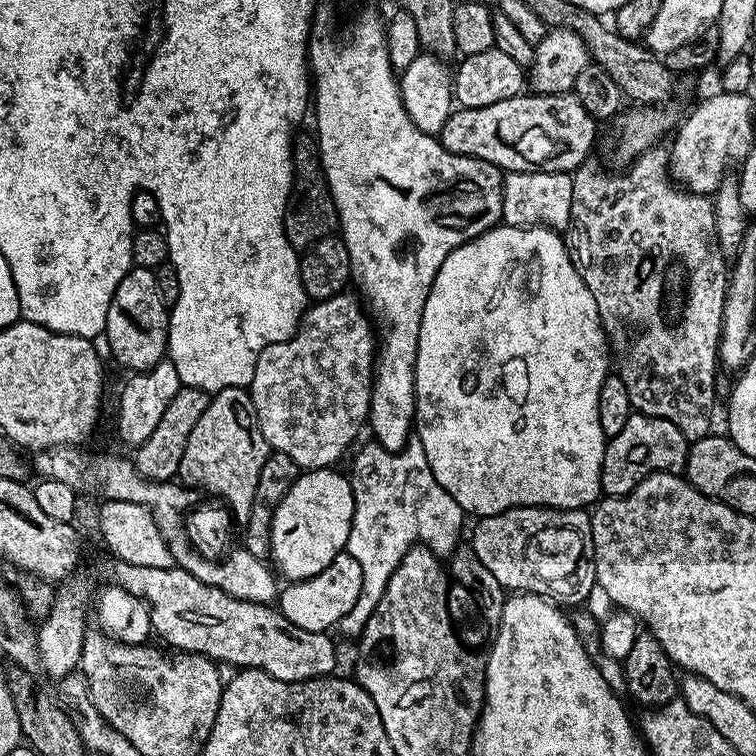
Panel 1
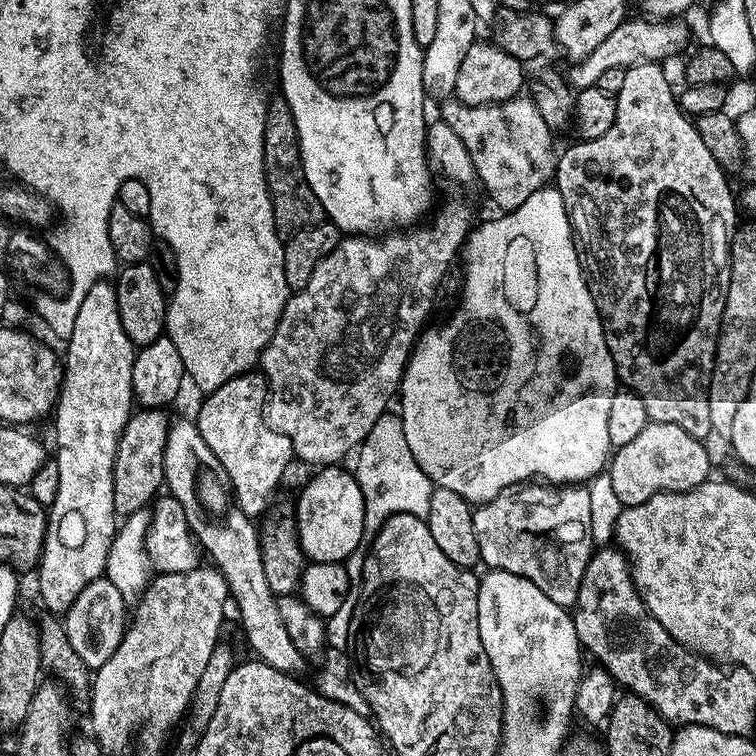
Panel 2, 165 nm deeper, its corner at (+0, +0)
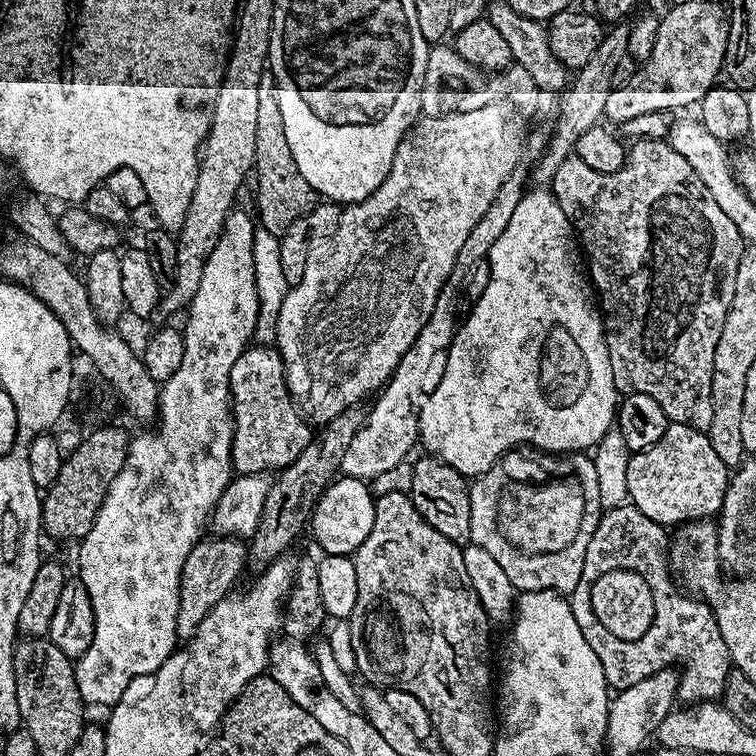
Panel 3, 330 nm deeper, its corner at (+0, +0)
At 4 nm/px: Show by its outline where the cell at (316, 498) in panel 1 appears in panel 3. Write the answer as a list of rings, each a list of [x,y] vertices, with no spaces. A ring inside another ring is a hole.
[[[341,475],[333,479],[328,489],[320,496],[310,513],[310,533],[321,548],[321,553],[330,556],[352,556],[366,542],[366,534],[374,526],[376,502],[373,489],[365,481]]]

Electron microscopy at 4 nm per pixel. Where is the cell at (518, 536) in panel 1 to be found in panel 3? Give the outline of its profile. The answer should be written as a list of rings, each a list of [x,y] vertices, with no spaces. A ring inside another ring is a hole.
[[[520,450],[504,453],[490,470],[471,481],[468,489],[471,543],[486,550],[486,554],[506,570],[513,589],[521,593],[551,590],[571,594],[582,578],[586,546],[590,546],[590,538],[602,515],[598,473],[594,471],[592,456],[582,452],[548,454],[540,458],[544,460],[522,453]]]

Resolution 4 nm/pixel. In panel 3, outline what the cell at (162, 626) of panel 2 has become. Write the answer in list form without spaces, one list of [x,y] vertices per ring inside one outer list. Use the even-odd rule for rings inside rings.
[[[216,536],[211,539],[200,539],[190,550],[186,566],[182,566],[176,634],[184,642],[196,633],[202,618],[206,618],[206,614],[210,614],[210,610],[233,591],[232,583],[239,578],[244,563],[247,565],[250,560],[248,544],[243,539],[234,536]]]

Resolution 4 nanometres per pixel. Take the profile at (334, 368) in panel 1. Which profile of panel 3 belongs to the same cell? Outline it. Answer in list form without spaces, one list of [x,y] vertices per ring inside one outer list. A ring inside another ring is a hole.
[[[489,102],[480,108],[455,111],[448,112],[445,116],[421,115],[412,129],[402,138],[394,154],[390,174],[386,174],[382,186],[378,186],[378,190],[374,190],[374,194],[370,194],[366,199],[359,200],[356,204],[349,204],[341,211],[338,230],[334,230],[330,238],[326,238],[318,246],[314,246],[314,250],[310,250],[310,258],[306,258],[306,274],[302,274],[302,282],[298,282],[298,286],[289,288],[282,302],[274,344],[284,363],[284,377],[288,383],[288,392],[292,396],[292,401],[313,425],[329,424],[347,408],[355,408],[364,402],[360,400],[367,401],[373,394],[379,393],[380,389],[388,383],[402,354],[410,350],[422,326],[427,322],[428,315],[434,310],[442,286],[454,270],[454,262],[458,258],[458,250],[462,250],[462,242],[466,242],[478,218],[482,218],[482,214],[490,210],[490,202],[494,202],[494,194],[498,194],[498,186],[502,186],[502,182],[510,178],[515,168],[521,167],[522,153],[526,147],[526,127],[524,128],[523,122],[516,117],[517,109],[511,103]]]

